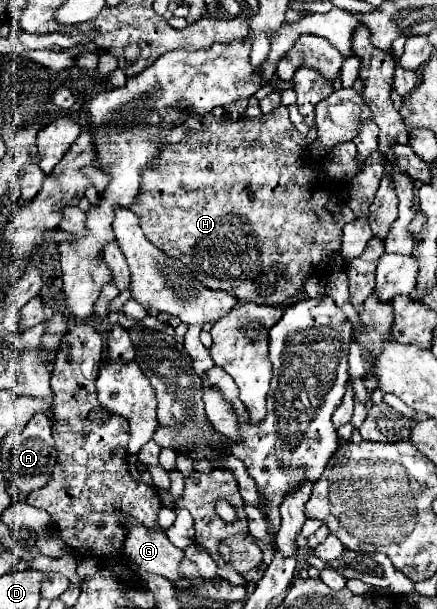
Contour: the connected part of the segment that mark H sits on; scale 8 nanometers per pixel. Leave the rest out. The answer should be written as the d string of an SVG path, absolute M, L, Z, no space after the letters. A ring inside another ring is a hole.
M280 106L280 108L276 108L274 112L270 112L270 114L262 114L260 118L246 118L246 116L242 116L242 118L238 118L238 120L234 120L234 118L230 118L230 116L220 116L220 118L216 118L216 116L212 116L212 114L204 114L202 116L202 128L200 130L190 130L180 142L176 142L176 144L168 144L166 148L164 148L164 156L160 156L160 166L156 168L156 170L148 170L148 174L144 174L144 186L140 186L140 194L136 196L136 202L132 202L132 206L130 206L130 210L140 218L140 228L142 228L142 232L146 234L146 238L156 246L156 248L160 248L160 250L166 250L170 256L174 256L174 258L180 258L194 274L196 274L196 278L204 284L204 286L208 286L208 288L212 288L212 290L226 290L226 292L230 292L232 296L236 296L238 300L244 300L244 302L256 302L256 304L268 304L268 306L276 306L276 304L284 304L288 298L292 298L292 296L296 296L296 294L300 294L300 292L304 292L304 284L306 284L306 280L310 278L310 276L318 276L318 278L322 278L322 280L326 280L326 258L330 258L330 256L334 256L334 254L338 254L340 252L340 244L342 244L342 228L348 224L348 222L354 222L356 220L356 216L352 216L352 210L350 210L350 206L346 204L346 202L342 202L342 200L338 200L338 194L340 194L340 184L336 182L336 180L328 180L328 178L324 178L324 168L322 168L322 160L312 160L312 158L308 158L308 156L312 156L312 150L310 150L310 146L312 146L312 142L316 140L316 130L314 130L314 126L310 128L310 132L308 132L308 136L302 136L294 126L292 126L292 122L290 122L290 118L288 118L288 108L286 106ZM332 198L336 198L338 200L338 206L340 206L340 214L342 214L342 218L340 218L340 222L336 222L336 216L328 210L328 204L330 204L330 200Z

